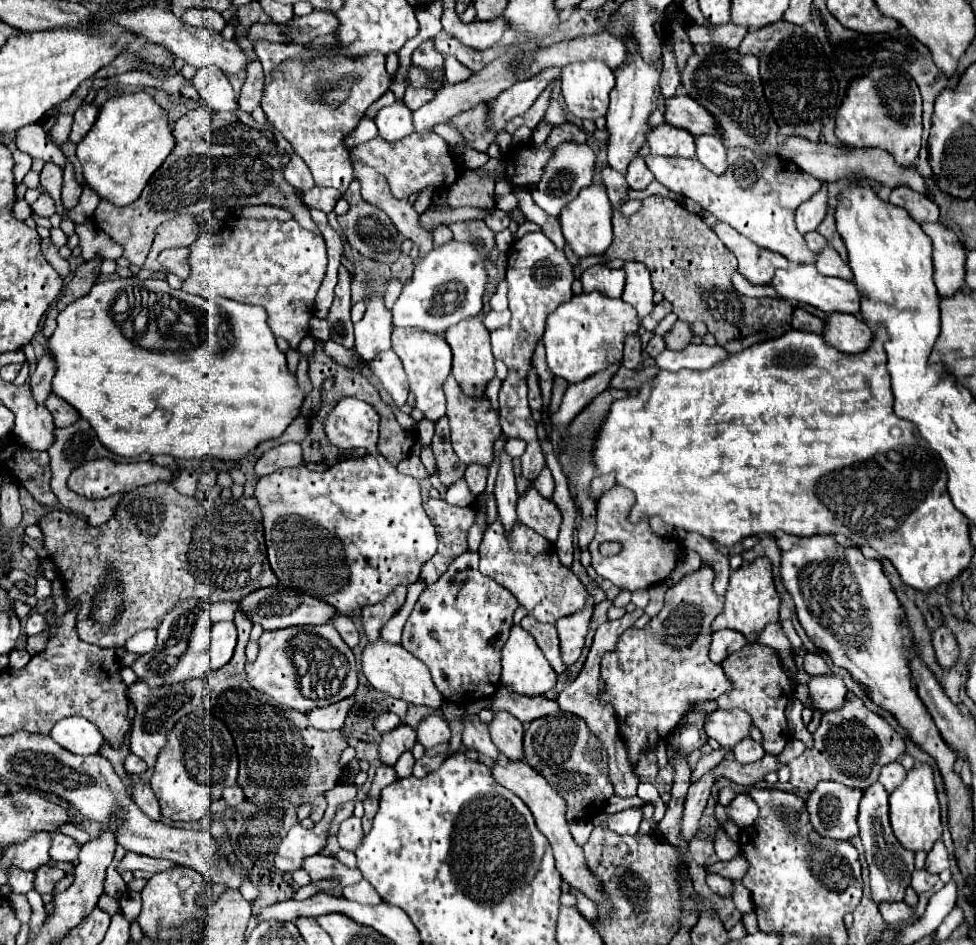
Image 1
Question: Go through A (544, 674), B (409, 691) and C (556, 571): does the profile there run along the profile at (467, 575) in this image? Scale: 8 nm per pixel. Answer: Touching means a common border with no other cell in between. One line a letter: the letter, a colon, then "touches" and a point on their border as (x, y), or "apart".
A: touches (501, 654)
B: touches (426, 667)
C: touches (496, 581)

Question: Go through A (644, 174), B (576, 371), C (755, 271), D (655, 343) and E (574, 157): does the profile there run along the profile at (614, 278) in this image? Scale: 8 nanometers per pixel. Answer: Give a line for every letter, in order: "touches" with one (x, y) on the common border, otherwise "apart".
A: apart
B: touches (602, 294)
C: apart
D: apart
E: apart

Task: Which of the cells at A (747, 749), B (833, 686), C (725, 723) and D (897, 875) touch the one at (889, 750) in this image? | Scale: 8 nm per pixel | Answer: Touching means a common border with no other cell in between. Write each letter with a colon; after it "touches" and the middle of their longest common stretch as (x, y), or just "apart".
A: apart
B: touches (835, 710)
C: apart
D: touches (870, 785)

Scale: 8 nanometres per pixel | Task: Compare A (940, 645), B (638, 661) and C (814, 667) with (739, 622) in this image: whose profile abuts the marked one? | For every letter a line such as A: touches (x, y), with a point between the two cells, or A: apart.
A: apart
B: touches (716, 616)
C: apart

